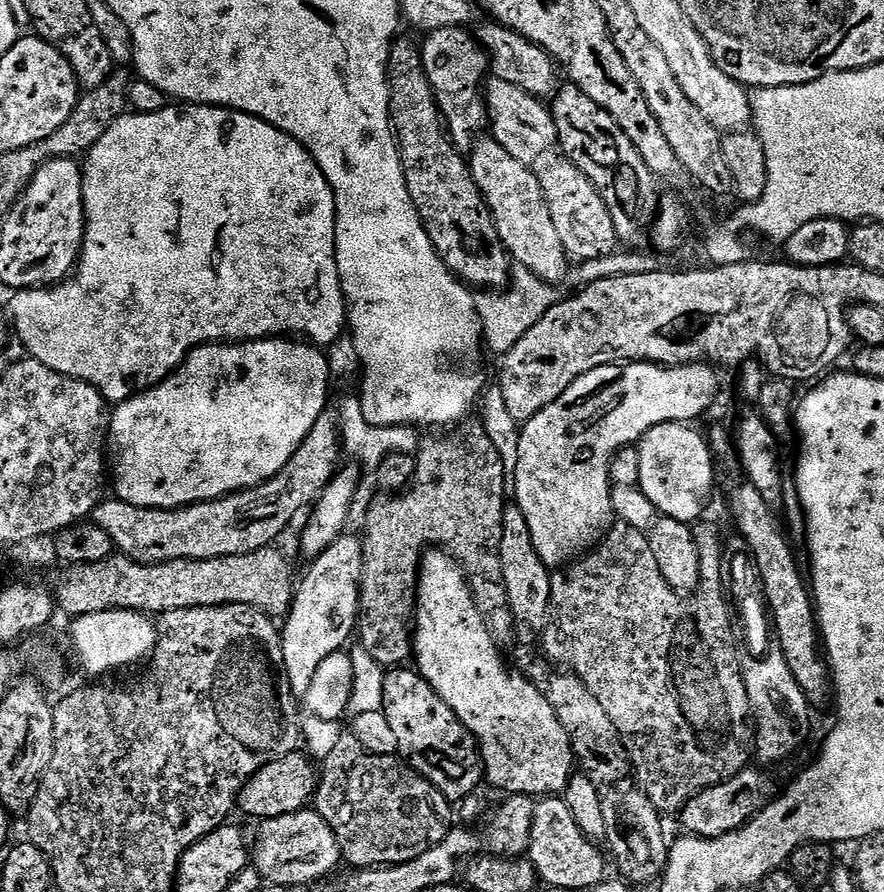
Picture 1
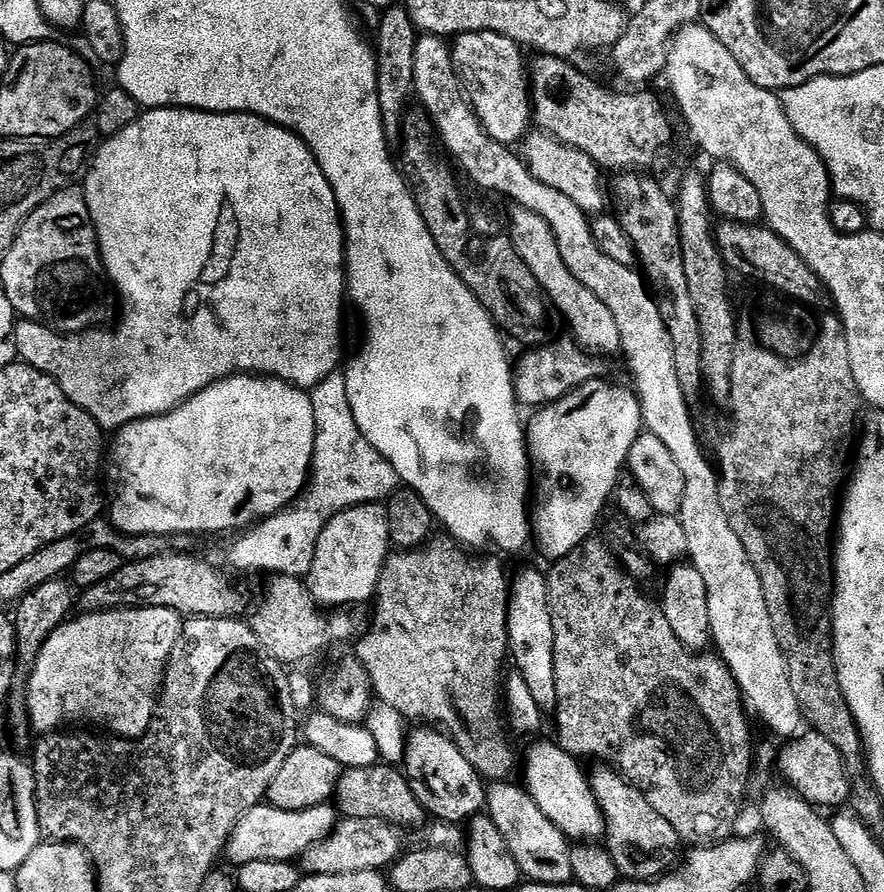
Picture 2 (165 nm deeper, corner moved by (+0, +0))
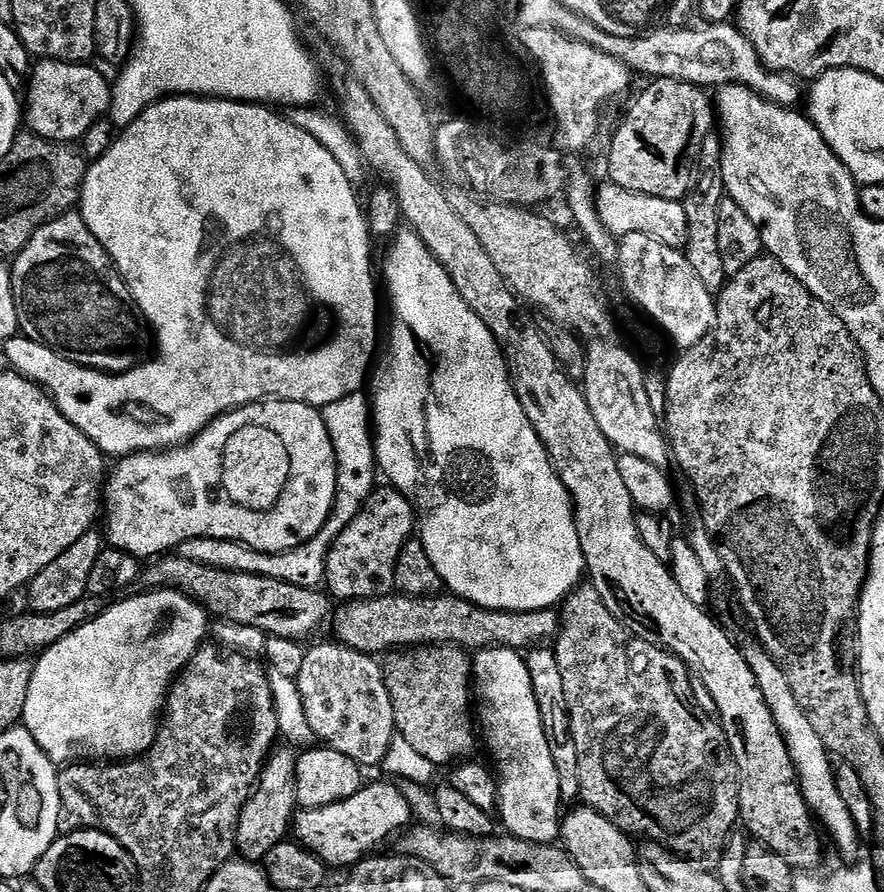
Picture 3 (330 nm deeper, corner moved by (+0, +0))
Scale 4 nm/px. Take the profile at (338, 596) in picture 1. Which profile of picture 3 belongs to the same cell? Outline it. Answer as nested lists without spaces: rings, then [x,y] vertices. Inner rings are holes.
[[[380,486],[353,516],[356,517],[337,534],[324,560],[327,591],[333,597],[344,596],[340,598],[367,598],[391,593],[394,566],[401,552],[405,551],[408,535],[411,532],[413,535],[418,524],[412,502],[395,488]]]

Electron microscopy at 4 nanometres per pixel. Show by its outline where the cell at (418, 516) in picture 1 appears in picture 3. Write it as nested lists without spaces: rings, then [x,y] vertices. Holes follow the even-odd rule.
[[[437,645],[437,646],[420,646],[415,650],[405,651],[403,654],[396,654],[392,662],[385,667],[385,680],[387,682],[387,690],[390,693],[390,702],[394,708],[395,714],[395,724],[397,733],[400,733],[406,741],[411,744],[413,749],[425,756],[430,760],[435,766],[441,766],[441,764],[448,763],[451,758],[453,760],[466,760],[469,759],[469,756],[475,746],[476,740],[478,744],[478,734],[476,731],[476,724],[472,715],[469,715],[470,706],[472,707],[472,660],[469,656],[469,653],[460,647],[454,647],[452,645]]]

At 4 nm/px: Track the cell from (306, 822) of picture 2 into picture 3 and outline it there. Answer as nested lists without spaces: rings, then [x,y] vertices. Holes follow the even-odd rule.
[[[365,783],[349,800],[339,800],[330,806],[305,808],[294,816],[294,836],[305,848],[319,856],[325,865],[351,869],[352,865],[373,855],[379,844],[392,835],[403,833],[413,823],[408,800],[392,784]]]

